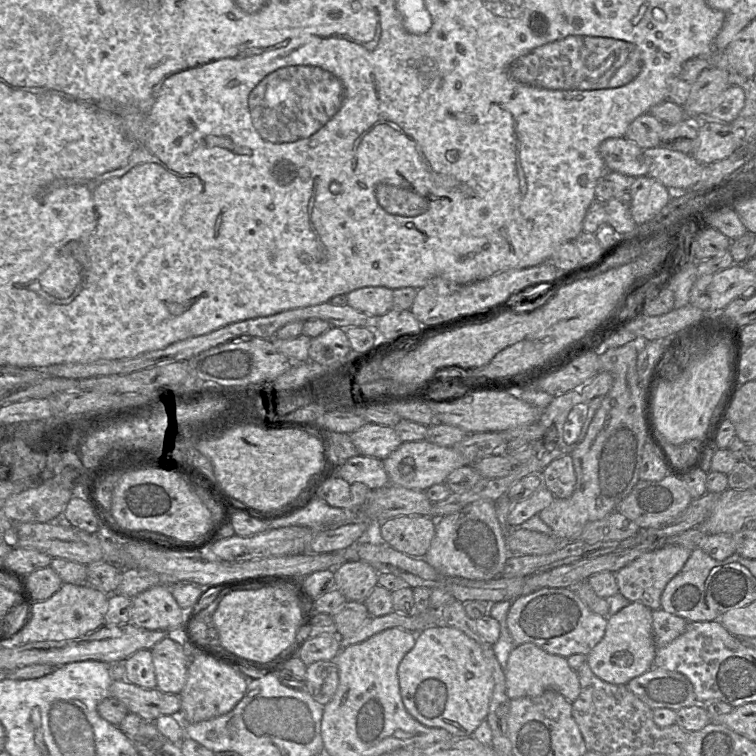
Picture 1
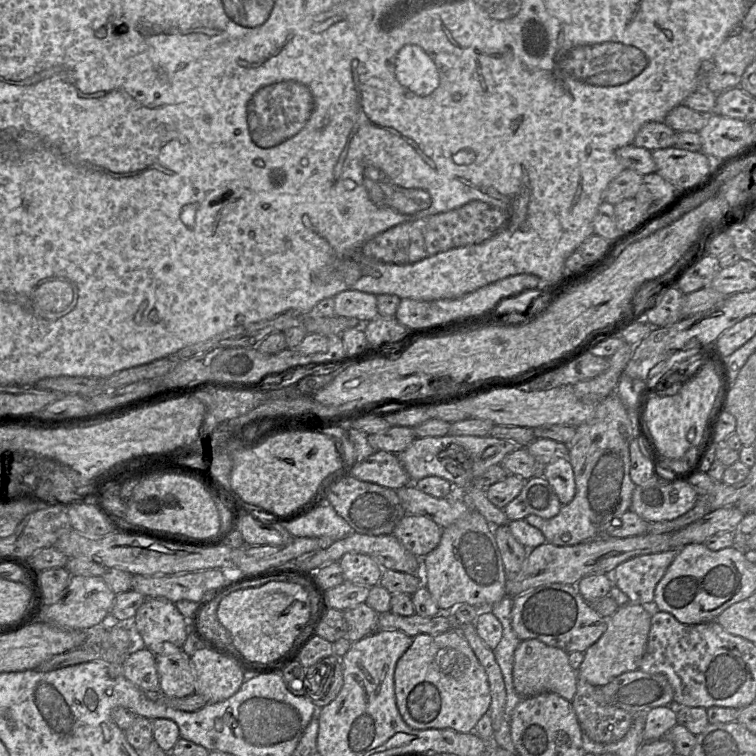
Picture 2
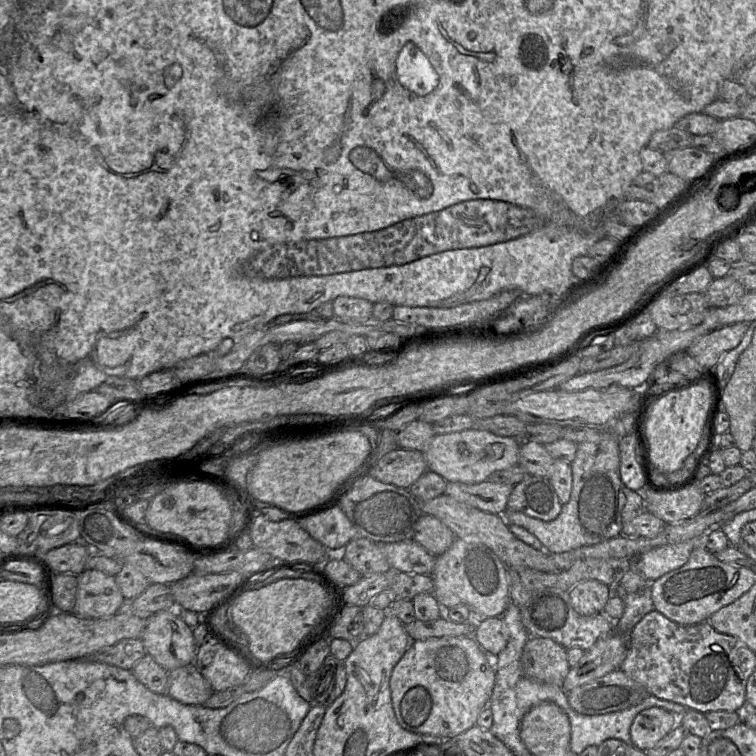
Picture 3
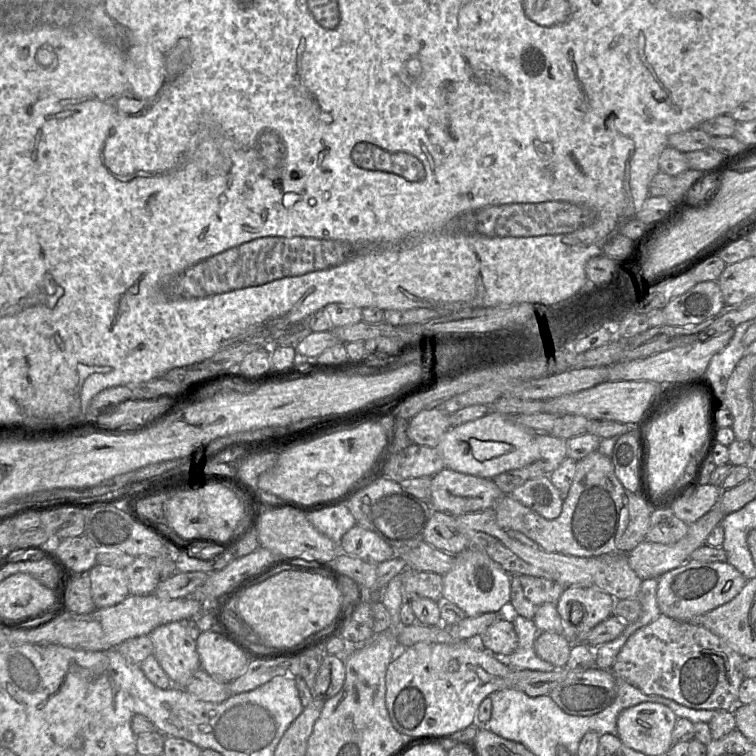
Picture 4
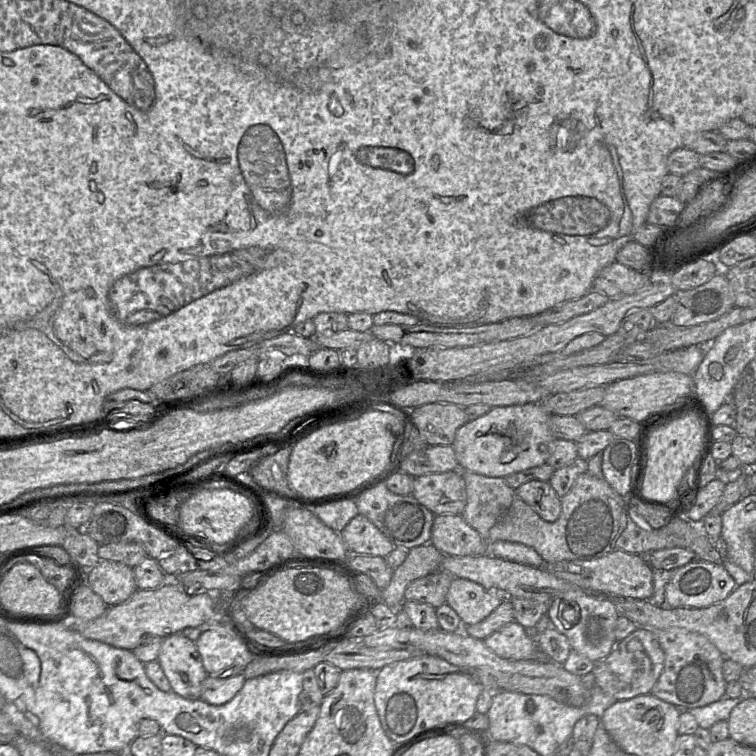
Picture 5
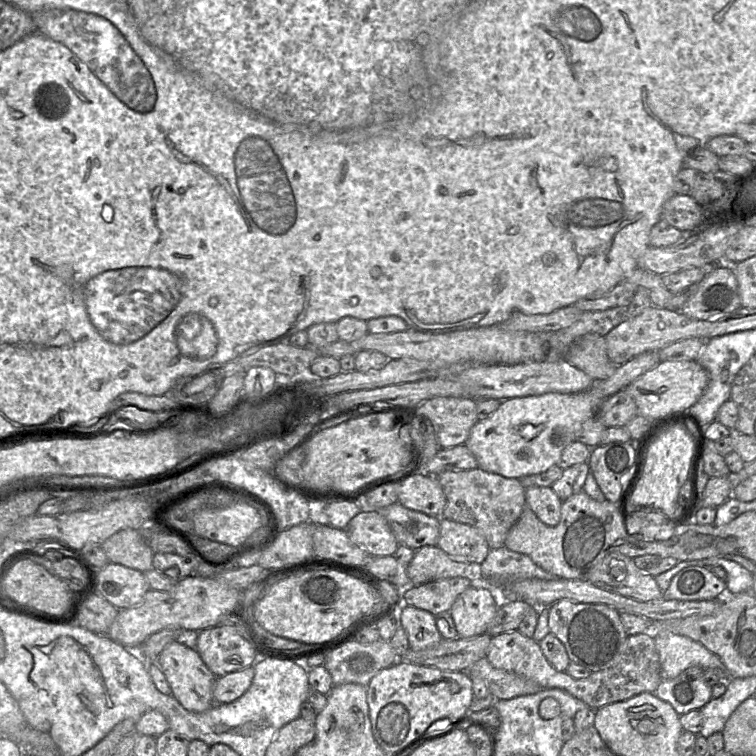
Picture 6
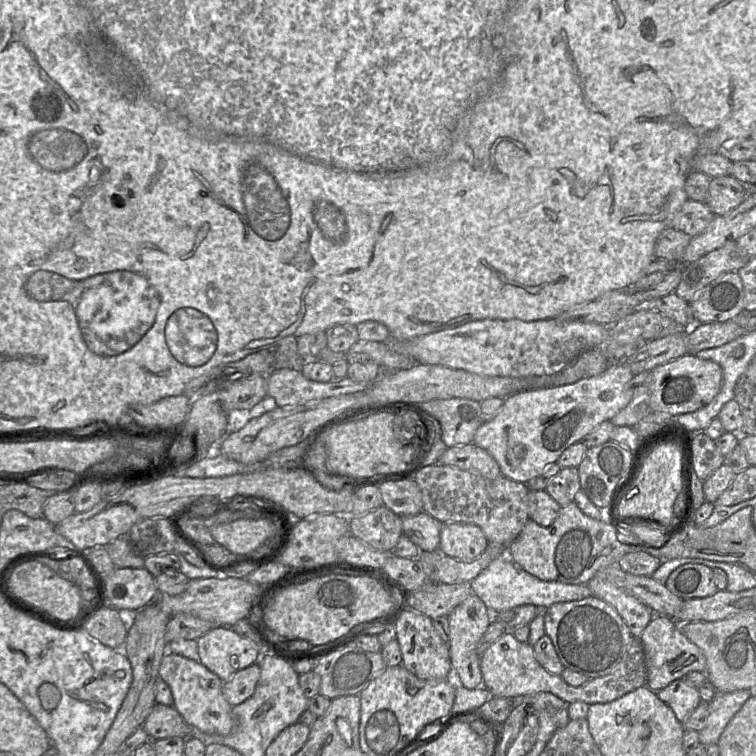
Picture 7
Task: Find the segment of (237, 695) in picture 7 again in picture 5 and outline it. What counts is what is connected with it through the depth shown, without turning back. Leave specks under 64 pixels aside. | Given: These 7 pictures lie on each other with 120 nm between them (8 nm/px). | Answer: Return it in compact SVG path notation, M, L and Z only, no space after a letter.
M243 673L232 676L210 676L201 684L200 699L211 705L223 705L230 701L243 687Z

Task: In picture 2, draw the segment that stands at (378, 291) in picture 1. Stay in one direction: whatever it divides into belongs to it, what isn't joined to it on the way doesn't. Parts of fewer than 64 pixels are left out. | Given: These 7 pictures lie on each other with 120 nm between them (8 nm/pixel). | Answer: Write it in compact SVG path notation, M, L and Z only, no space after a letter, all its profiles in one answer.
M346 290L334 296L335 314L356 318L365 324L378 317L377 296L357 290Z

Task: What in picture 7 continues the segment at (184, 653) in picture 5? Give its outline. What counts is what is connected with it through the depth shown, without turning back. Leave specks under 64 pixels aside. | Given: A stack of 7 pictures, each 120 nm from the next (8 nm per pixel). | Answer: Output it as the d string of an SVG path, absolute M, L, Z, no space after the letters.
M167 651L160 664L159 677L170 687L173 706L190 728L222 736L234 730L232 706L223 695L224 682L199 661Z

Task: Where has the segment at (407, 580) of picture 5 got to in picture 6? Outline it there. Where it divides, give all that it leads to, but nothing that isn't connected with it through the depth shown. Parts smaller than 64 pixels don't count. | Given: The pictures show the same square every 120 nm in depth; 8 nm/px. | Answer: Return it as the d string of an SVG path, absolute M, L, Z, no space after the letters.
M436 545L415 550L406 572L411 585L420 585L440 579L472 576L474 568L476 567L467 562L450 557Z

